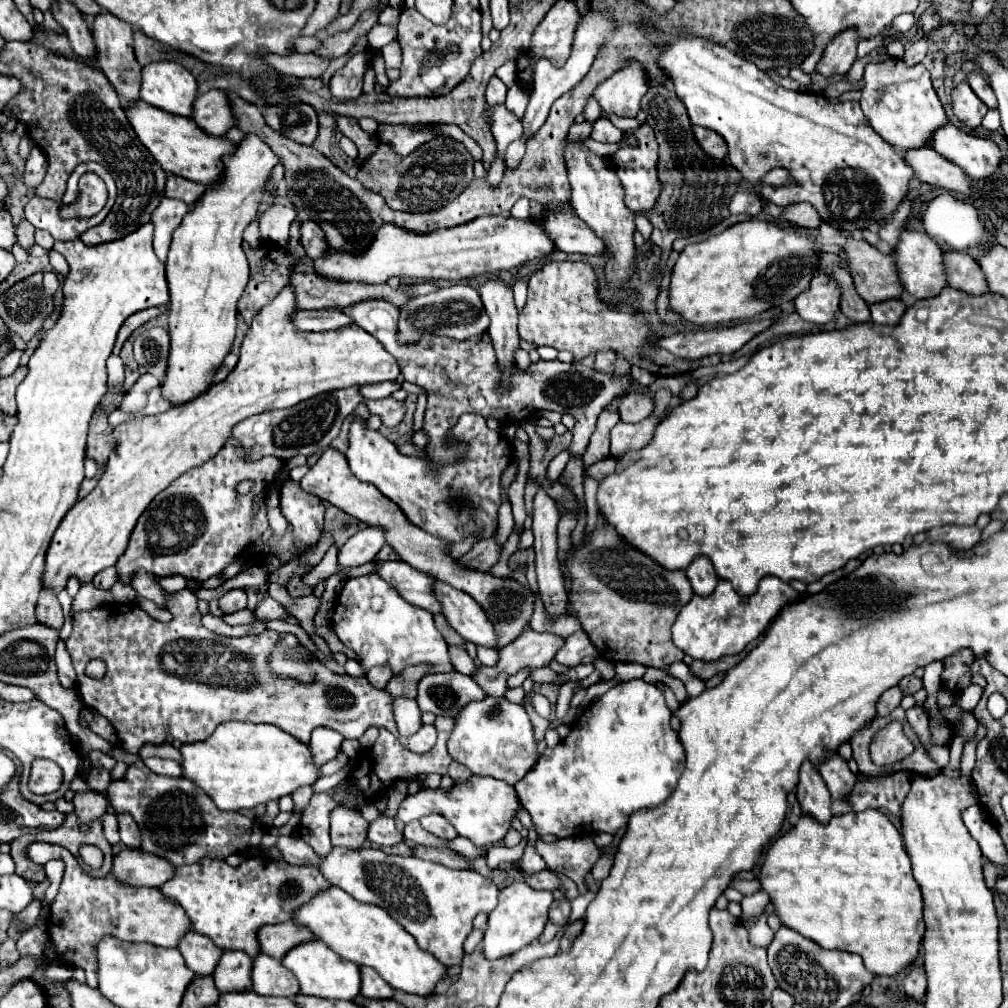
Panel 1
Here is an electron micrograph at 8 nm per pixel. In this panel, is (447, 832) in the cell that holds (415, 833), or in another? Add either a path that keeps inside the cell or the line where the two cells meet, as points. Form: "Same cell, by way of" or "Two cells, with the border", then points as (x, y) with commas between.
Two cells, with the border (419, 821), (420, 825), (426, 831), (429, 831), (431, 834), (434, 834), (435, 836), (438, 836), (438, 839), (445, 839), (448, 841)

